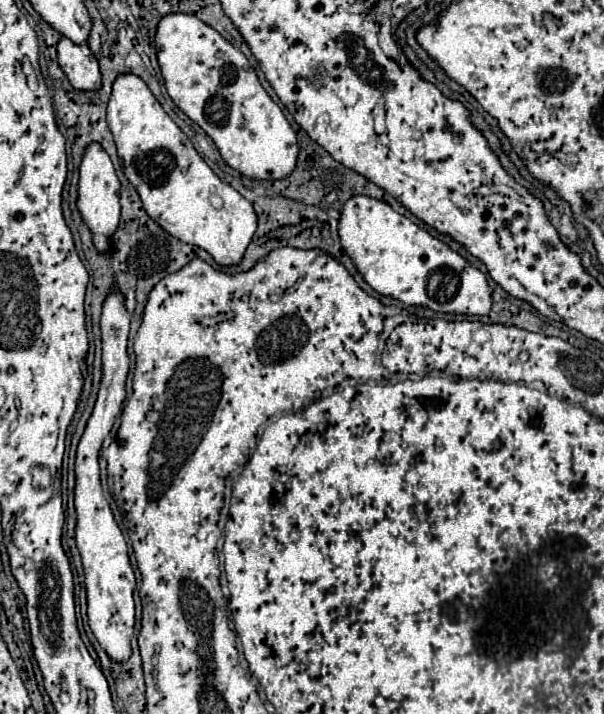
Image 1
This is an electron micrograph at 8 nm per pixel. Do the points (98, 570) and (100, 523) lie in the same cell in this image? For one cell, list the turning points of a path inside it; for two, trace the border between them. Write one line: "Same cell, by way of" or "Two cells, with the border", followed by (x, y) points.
Same cell, by way of (97, 548)

